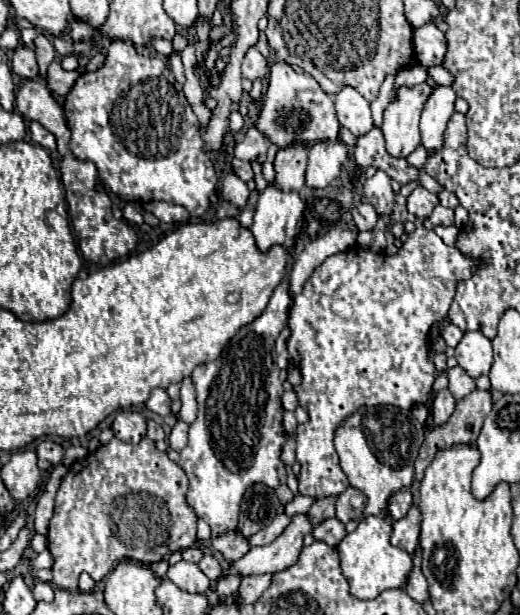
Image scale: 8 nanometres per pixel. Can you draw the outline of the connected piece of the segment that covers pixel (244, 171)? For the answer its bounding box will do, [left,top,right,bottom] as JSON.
[232,158,254,182]

